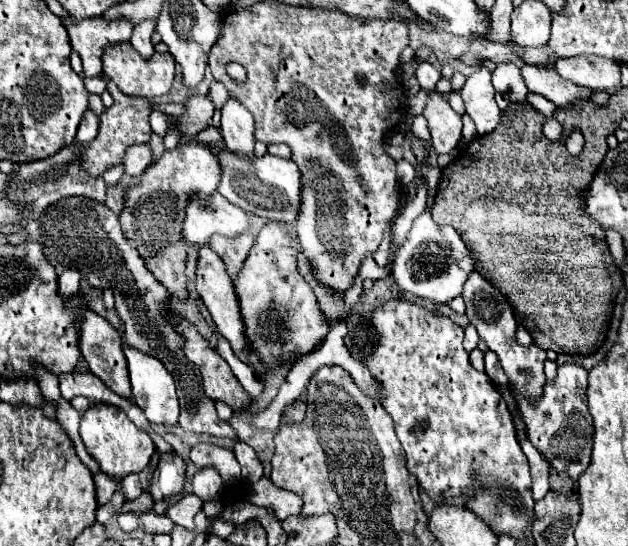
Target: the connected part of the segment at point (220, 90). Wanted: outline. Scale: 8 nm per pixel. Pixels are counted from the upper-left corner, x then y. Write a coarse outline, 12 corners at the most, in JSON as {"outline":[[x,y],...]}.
{"outline":[[211,82],[209,92],[215,108],[227,102],[227,92],[223,82]]}

